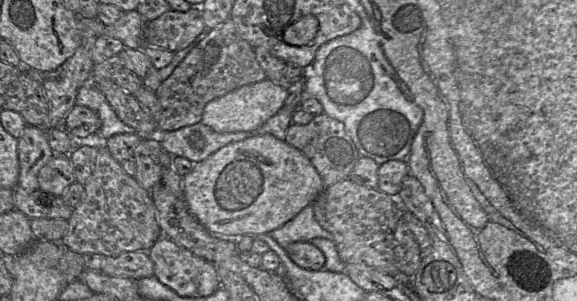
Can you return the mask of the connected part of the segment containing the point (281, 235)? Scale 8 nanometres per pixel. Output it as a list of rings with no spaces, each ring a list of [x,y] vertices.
[[[313,207],[303,209],[290,222],[265,235],[271,235],[281,247],[312,239],[331,239],[330,233],[317,221]]]

